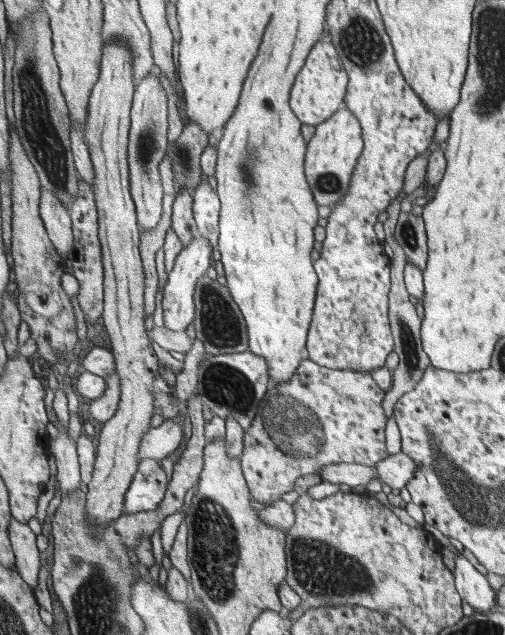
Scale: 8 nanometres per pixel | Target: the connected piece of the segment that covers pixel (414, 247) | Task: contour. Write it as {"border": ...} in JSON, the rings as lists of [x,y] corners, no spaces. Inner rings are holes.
{"border":[[[402,212],[394,237],[407,259],[413,261],[423,272],[426,271],[430,250],[423,216]]]}

